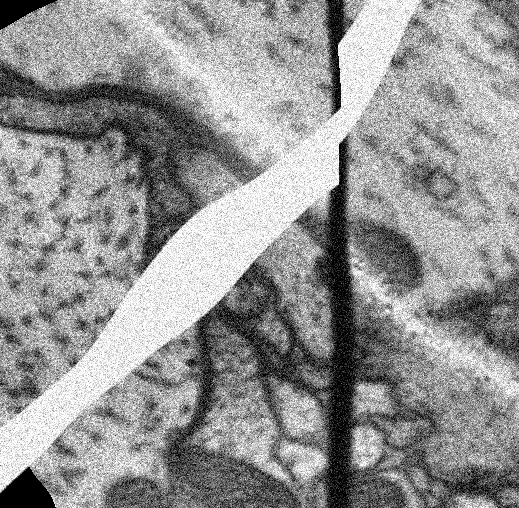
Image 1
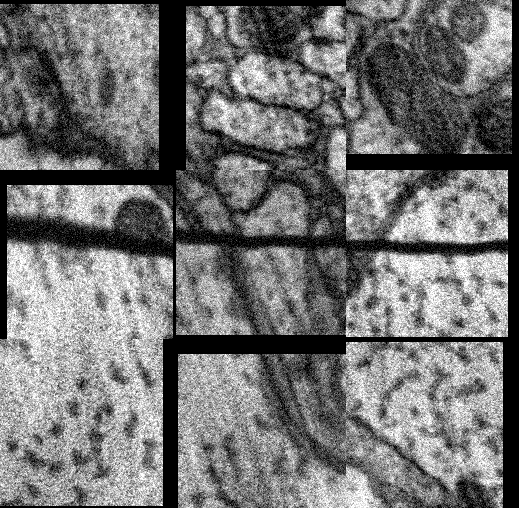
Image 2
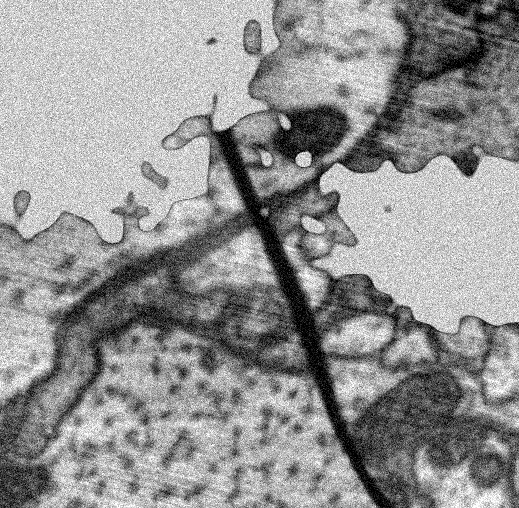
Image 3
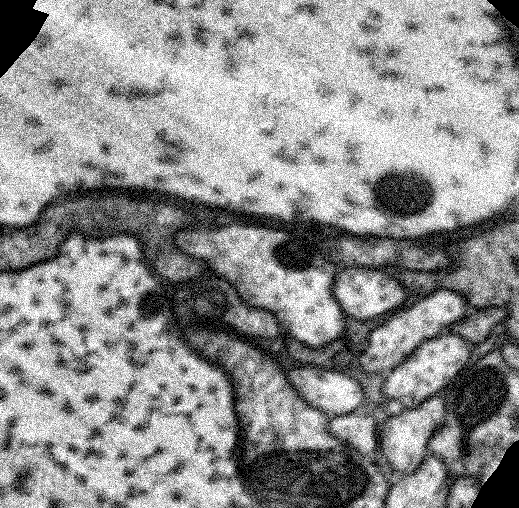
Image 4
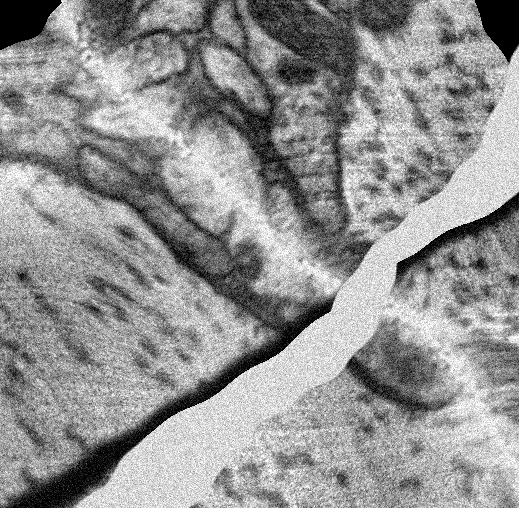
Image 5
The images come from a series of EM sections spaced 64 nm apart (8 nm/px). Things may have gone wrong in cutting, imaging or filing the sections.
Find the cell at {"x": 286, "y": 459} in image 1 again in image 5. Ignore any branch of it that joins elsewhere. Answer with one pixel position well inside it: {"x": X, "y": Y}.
{"x": 225, "y": 24}

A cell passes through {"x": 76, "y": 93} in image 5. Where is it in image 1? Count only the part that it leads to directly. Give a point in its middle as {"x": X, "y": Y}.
{"x": 399, "y": 429}

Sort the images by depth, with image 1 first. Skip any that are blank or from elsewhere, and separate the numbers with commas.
1, 2, 3, 4, 5

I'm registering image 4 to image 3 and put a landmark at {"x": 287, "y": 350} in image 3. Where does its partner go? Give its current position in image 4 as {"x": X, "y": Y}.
{"x": 210, "y": 347}

